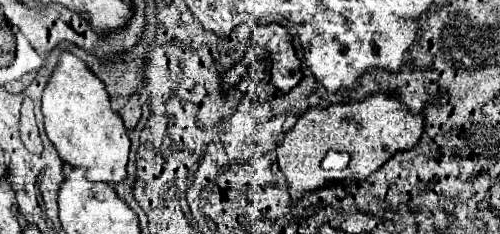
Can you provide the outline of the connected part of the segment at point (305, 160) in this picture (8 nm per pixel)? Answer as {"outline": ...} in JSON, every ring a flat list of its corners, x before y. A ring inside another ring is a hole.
{"outline":[[376,92,362,102,334,104,324,110,312,108,302,114,296,126,278,146,278,164,286,176,292,204,302,194,324,188,334,182,364,180,368,174,382,168,396,152,414,148,424,132,424,114,412,114,394,94],[328,150,344,150,350,154,350,164,344,172,324,172,320,162]]}

